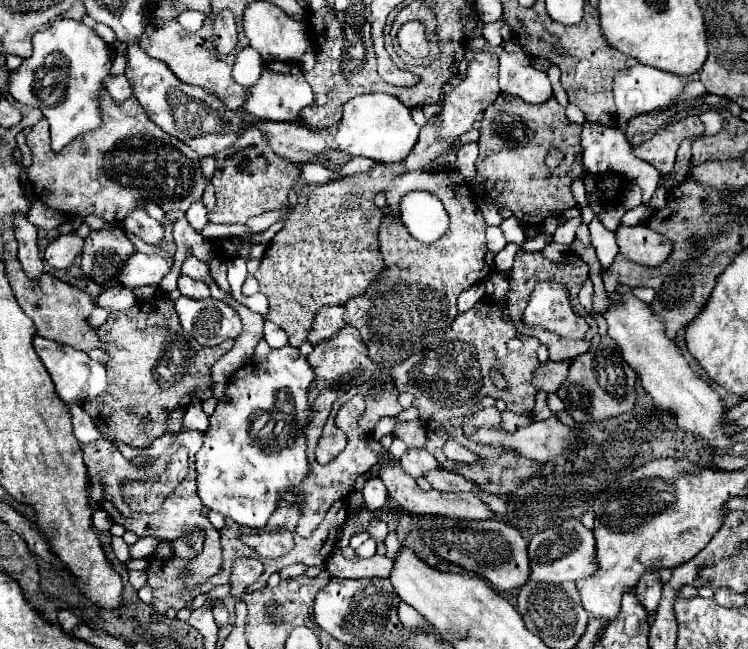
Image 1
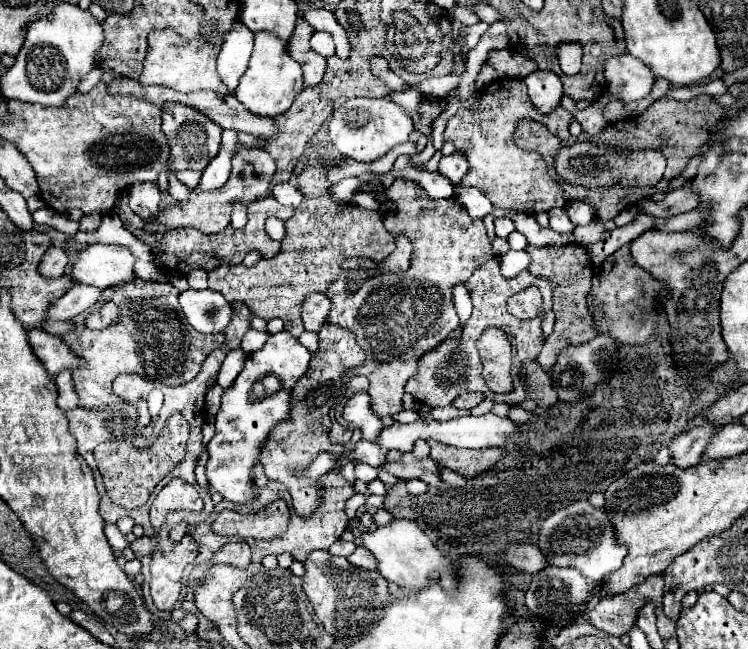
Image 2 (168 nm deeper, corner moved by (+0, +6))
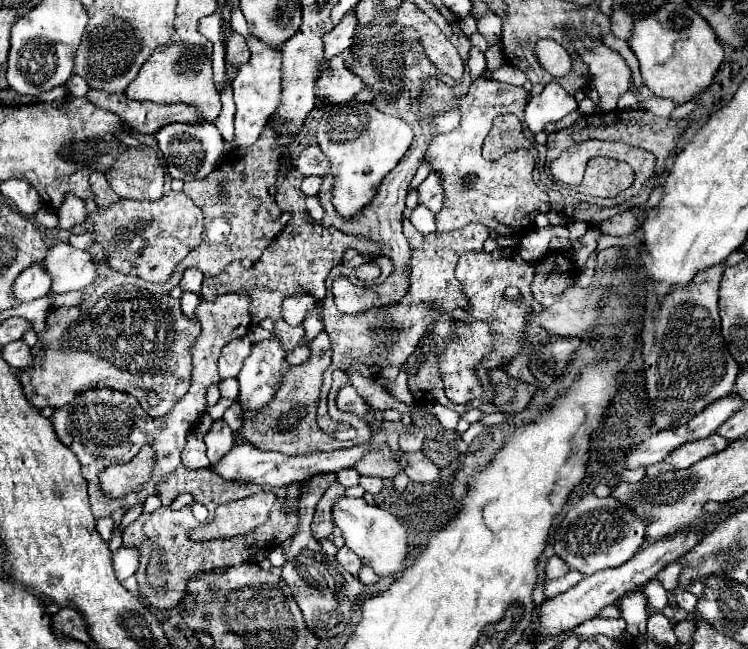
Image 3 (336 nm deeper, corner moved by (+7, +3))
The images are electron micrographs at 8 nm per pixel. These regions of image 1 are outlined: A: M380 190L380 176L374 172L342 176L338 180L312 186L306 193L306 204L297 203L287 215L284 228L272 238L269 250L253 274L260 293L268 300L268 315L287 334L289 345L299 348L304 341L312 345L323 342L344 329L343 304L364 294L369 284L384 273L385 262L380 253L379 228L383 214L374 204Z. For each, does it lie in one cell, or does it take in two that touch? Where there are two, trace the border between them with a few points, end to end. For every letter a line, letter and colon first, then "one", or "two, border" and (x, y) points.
A: two, border (342, 306), (337, 304), (323, 306), (312, 318), (306, 337), (307, 340)

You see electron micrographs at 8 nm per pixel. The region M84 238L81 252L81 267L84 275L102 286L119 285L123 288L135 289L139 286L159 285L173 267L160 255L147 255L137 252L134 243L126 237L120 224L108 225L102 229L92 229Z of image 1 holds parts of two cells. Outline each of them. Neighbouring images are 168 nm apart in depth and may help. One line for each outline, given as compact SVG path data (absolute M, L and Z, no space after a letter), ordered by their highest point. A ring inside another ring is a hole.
M120 224L92 229L84 238L81 267L84 275L102 286L115 285L115 275L123 262L136 252Z
M140 252L131 254L123 267L116 272L115 283L123 288L135 289L139 286L159 285L173 264L160 255L147 255Z

